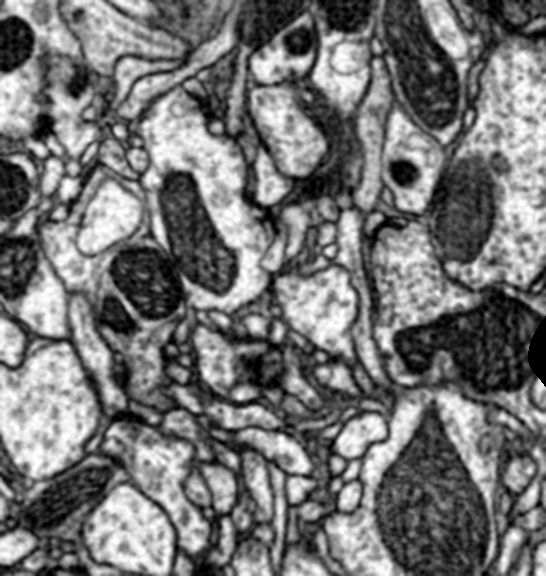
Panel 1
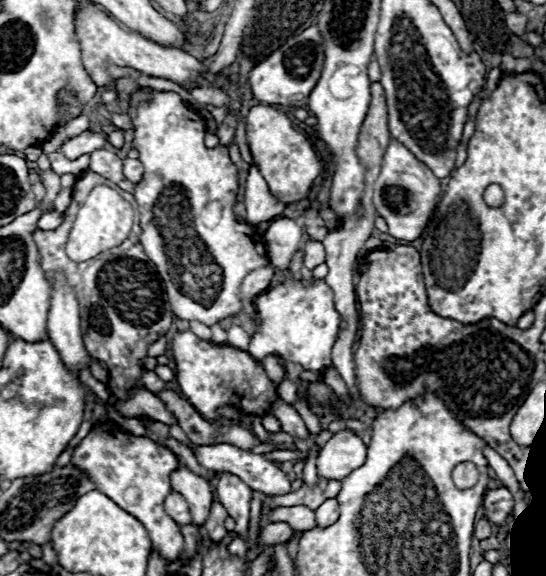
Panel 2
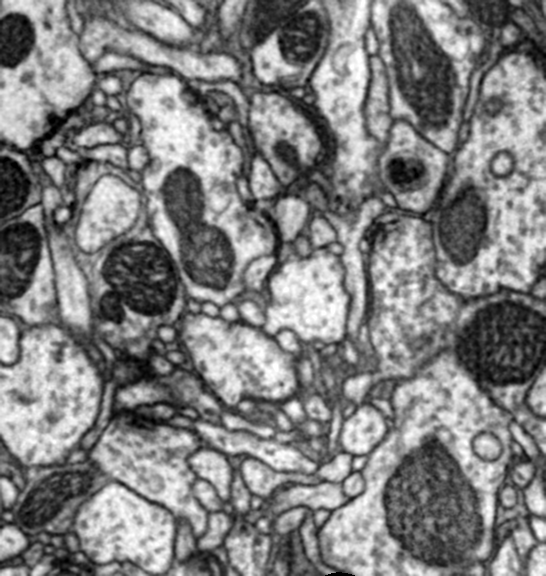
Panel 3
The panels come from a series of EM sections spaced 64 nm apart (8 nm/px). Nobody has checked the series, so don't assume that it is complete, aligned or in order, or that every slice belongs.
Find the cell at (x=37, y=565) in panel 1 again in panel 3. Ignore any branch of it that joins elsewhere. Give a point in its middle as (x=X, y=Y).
(x=34, y=556)

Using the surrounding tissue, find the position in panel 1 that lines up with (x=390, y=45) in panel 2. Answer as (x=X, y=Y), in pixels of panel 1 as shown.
(x=388, y=20)

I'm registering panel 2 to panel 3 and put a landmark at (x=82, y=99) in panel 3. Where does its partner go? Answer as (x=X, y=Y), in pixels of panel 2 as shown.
(x=80, y=107)

